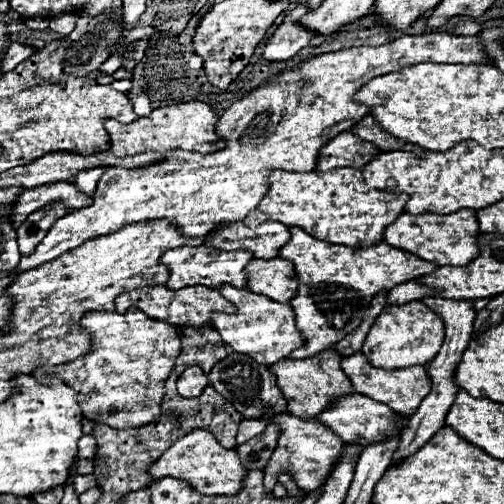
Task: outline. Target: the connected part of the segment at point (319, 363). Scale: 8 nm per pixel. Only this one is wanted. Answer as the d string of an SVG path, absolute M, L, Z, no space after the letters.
M331 346L331 348L323 350L321 354L315 354L309 360L307 358L305 360L283 358L281 362L269 366L271 374L277 376L277 386L287 400L287 410L301 418L315 418L335 398L339 398L343 394L351 394L353 386L351 386L349 378L343 374L339 362L341 362L341 358L337 358L337 350L333 350L333 346Z

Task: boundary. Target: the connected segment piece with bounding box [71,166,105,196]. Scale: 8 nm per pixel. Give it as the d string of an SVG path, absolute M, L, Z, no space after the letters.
M97 166L93 170L81 170L81 174L77 174L77 178L73 178L73 186L79 186L79 190L83 194L93 194L95 192L95 182L99 182L101 174L105 172L105 166Z

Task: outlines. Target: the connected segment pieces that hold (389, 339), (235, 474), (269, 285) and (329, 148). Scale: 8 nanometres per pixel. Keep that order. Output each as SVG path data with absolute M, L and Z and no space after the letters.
M421 300L417 302L407 302L405 306L387 306L373 322L369 334L365 336L361 352L367 356L369 362L377 368L405 368L405 366L415 366L415 364L429 364L445 338L445 326L441 318L427 308Z
M193 430L185 434L181 440L177 440L165 454L149 466L149 476L153 478L163 478L163 476L173 476L187 480L197 492L213 496L213 494L235 494L241 488L241 478L245 476L245 468L241 466L237 458L237 450L227 450L223 448L215 436L207 430Z
M253 258L245 266L247 288L255 294L269 296L275 302L289 302L297 290L293 264L283 258Z
M341 132L337 138L329 140L319 150L319 160L315 170L333 170L339 166L351 166L351 168L363 168L379 150L371 142L363 142L351 132Z

